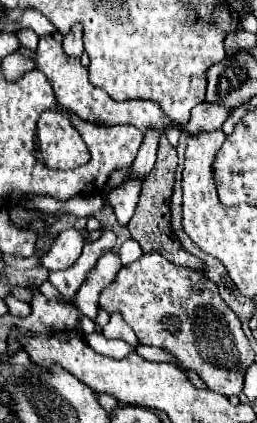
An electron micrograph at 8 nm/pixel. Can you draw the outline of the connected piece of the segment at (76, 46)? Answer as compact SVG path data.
M74 27L70 35L66 35L66 39L62 41L64 47L64 55L66 57L80 57L84 53L84 45L82 45L82 29Z

